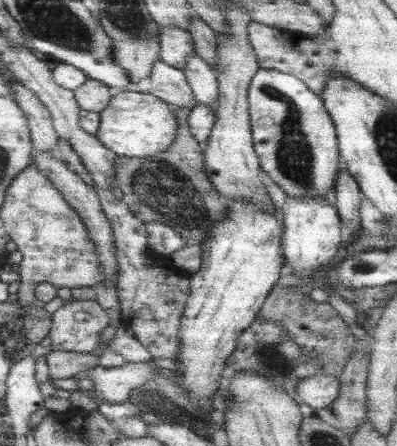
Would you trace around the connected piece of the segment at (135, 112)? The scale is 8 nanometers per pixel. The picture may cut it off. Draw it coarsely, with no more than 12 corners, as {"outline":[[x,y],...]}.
{"outline":[[122,91],[80,129],[118,159],[172,147],[176,111],[150,93]]}

